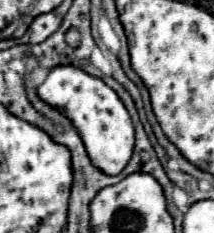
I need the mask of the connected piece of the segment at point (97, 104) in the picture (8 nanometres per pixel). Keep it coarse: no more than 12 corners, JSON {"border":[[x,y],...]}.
{"border":[[71,64],[37,96],[71,120],[91,164],[115,176],[135,132],[121,98]]}

